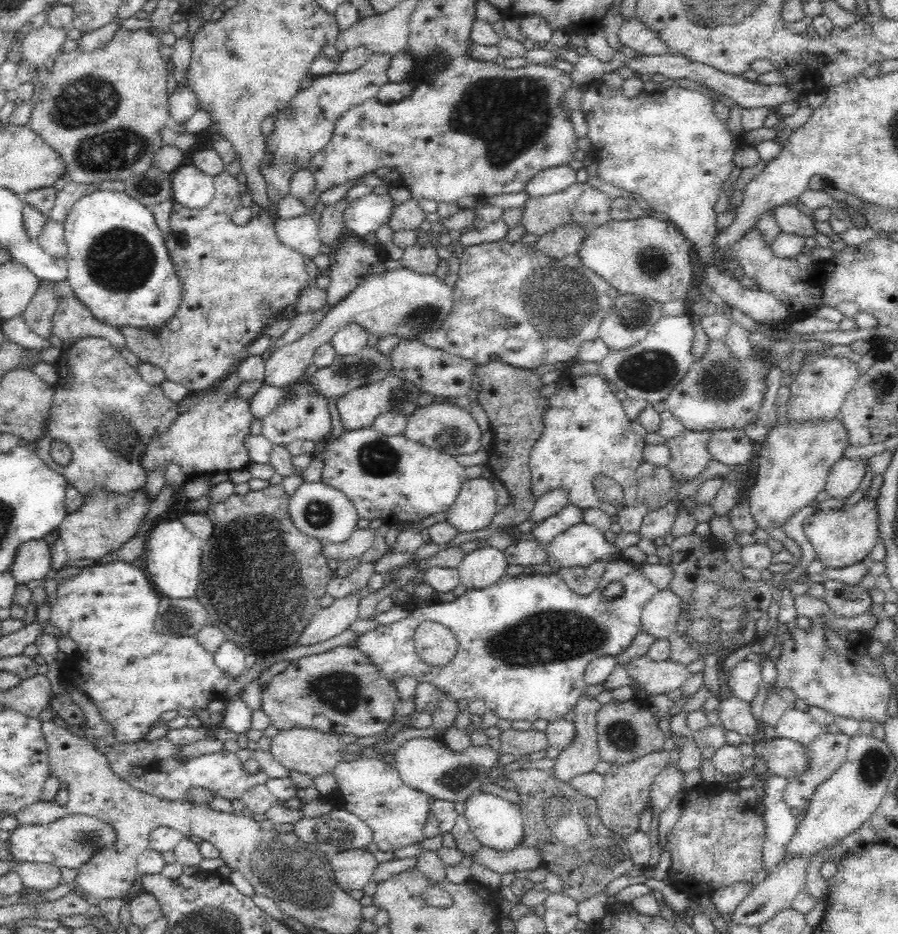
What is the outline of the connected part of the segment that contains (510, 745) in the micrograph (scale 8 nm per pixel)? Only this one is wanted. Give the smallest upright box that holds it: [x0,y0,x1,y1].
[499,730,549,755]

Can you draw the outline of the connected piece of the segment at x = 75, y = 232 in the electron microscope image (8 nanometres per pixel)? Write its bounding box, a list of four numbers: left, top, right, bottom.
[63,189,184,332]

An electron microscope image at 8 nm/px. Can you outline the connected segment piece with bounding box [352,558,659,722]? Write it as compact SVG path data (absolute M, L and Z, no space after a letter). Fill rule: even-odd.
M624 558L611 560L606 564L605 574L601 578L601 582L594 589L594 592L591 592L589 595L582 596L576 594L576 592L572 591L568 585L562 580L560 575L548 575L546 574L536 574L533 573L529 576L523 576L520 574L519 576L507 576L504 575L500 580L494 582L490 586L487 586L483 589L467 589L464 594L461 596L456 596L456 599L452 602L436 602L434 604L428 604L428 606L414 606L412 612L404 618L397 622L393 622L387 625L379 625L374 630L370 630L358 636L358 640L354 640L352 642L352 647L356 647L360 649L360 651L364 651L370 661L386 675L386 679L388 681L392 681L392 683L400 680L403 676L410 675L414 676L418 682L420 681L430 681L434 686L438 687L440 692L444 692L448 694L453 700L459 702L460 700L466 699L468 701L474 700L474 698L483 698L485 704L488 709L492 709L500 719L506 720L530 720L530 722L534 722L534 720L538 720L539 718L544 718L544 720L553 721L559 718L566 718L566 714L568 711L573 710L574 706L577 704L577 701L580 699L580 696L583 694L583 689L585 688L585 680L584 673L588 664L590 664L591 660L594 658L598 658L598 656L612 656L616 657L618 654L624 652L630 644L632 644L632 640L638 632L642 631L642 623L641 623L641 614L644 608L644 605L659 591L659 589L644 576L644 572L641 570L641 566L636 563L632 563L630 561L625 560ZM620 581L624 583L624 594L620 596L620 598L616 598L616 600L610 600L608 602L601 596L601 592L610 584L611 582ZM425 620L436 621L446 628L449 628L454 633L456 640L458 641L458 648L456 654L450 659L448 664L444 666L440 665L430 665L424 661L420 661L420 657L416 654L416 647L414 647L414 635L415 630L418 628L418 625Z

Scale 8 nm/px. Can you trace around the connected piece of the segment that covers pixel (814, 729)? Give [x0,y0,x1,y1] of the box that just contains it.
[771,706,823,745]

